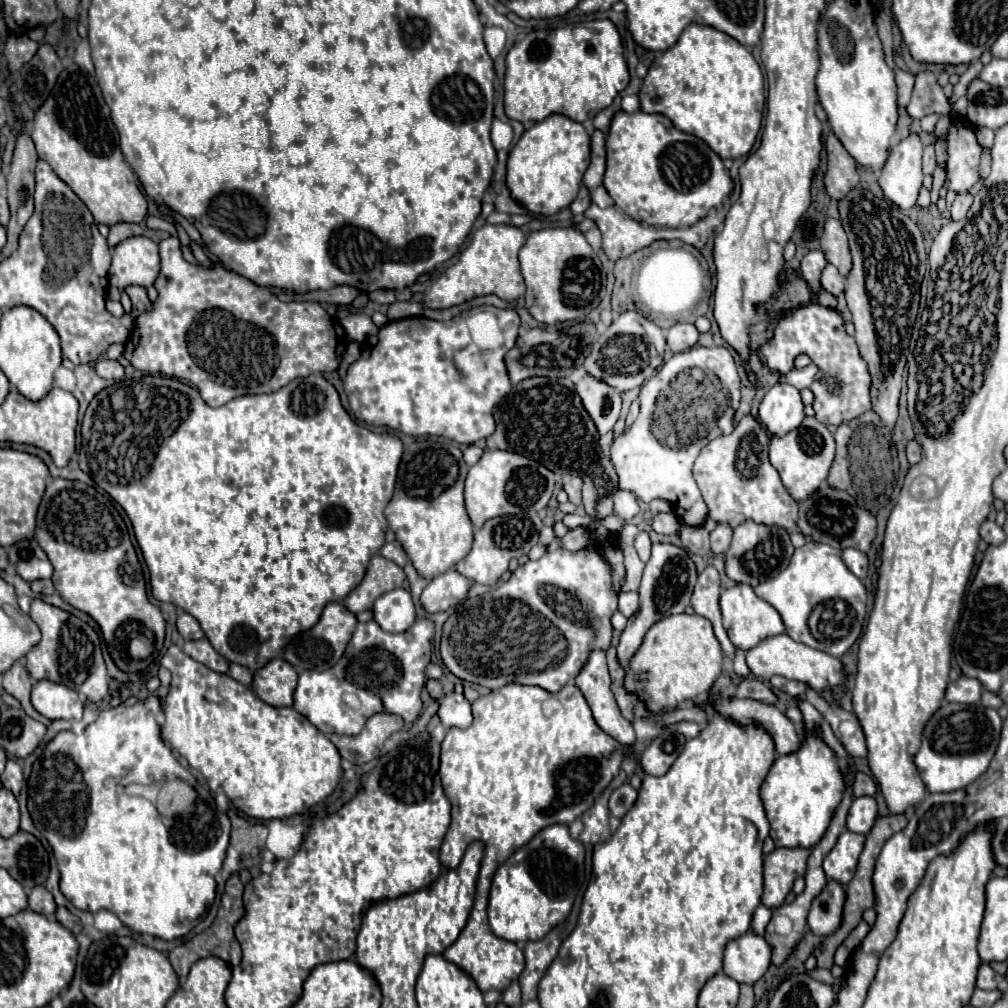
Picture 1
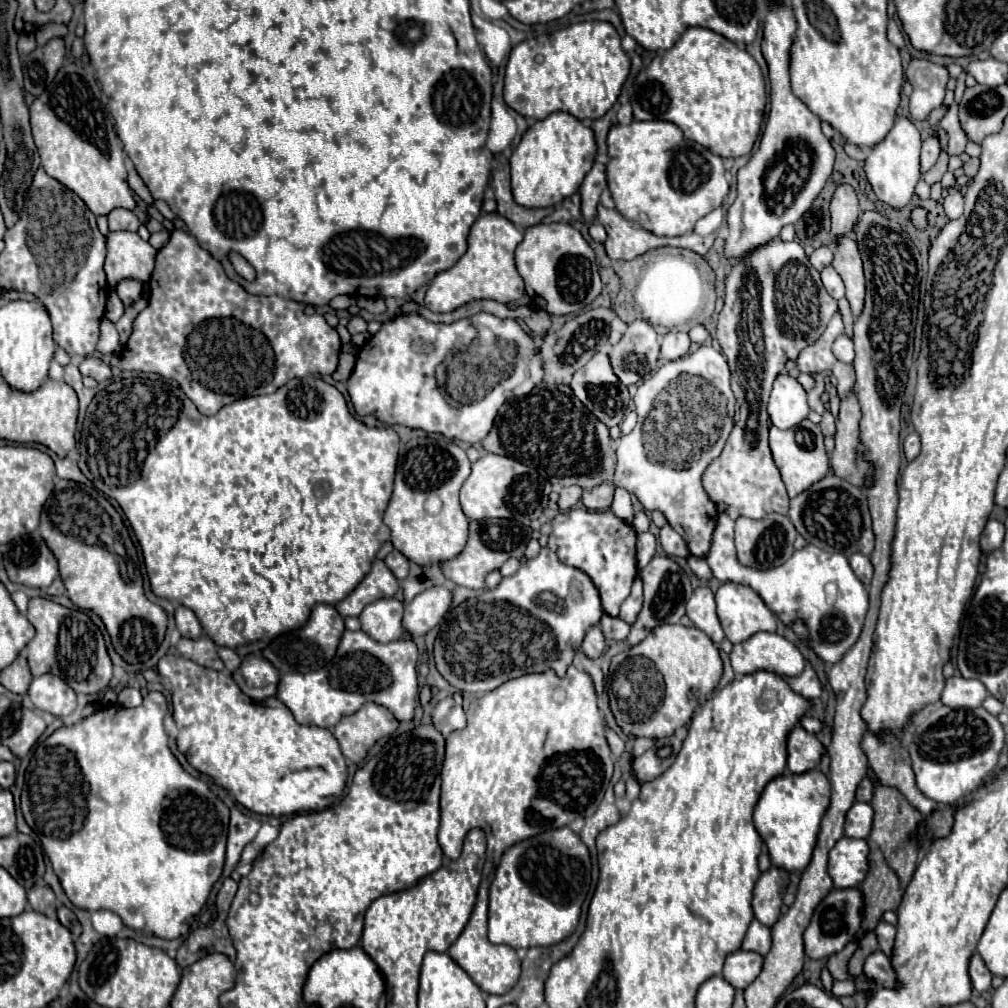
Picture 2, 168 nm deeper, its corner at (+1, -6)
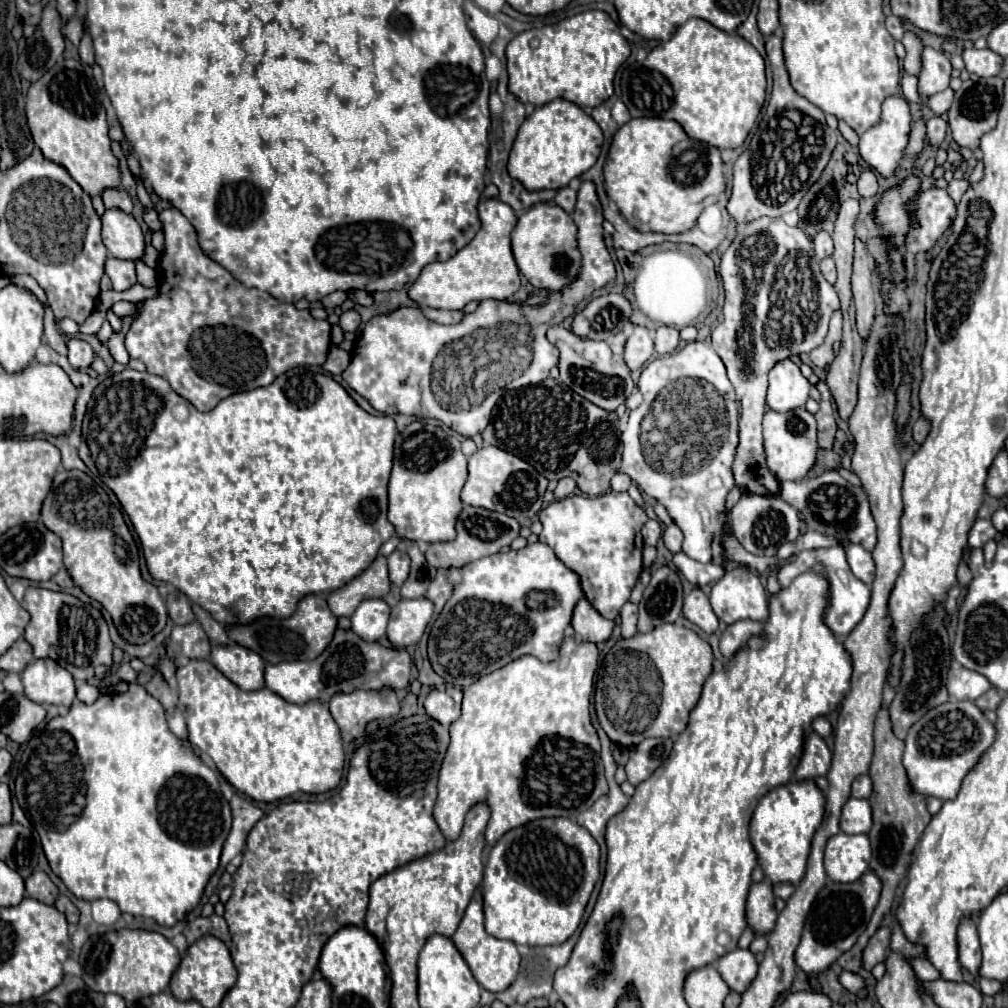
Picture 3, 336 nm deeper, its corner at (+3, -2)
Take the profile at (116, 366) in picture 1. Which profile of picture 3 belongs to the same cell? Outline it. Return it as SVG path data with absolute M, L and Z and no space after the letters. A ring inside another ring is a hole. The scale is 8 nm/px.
M73 338L73 340L67 344L67 348L69 348L67 358L69 358L69 362L71 362L73 368L87 368L87 366L91 366L91 362L95 360L93 348L91 348L87 342L79 340L79 338Z

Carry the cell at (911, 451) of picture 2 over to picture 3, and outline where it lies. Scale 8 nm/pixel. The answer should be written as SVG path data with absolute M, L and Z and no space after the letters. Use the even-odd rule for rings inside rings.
M919 418L919 420L913 424L913 428L911 428L911 436L913 436L913 440L915 440L917 444L921 444L921 442L925 440L927 432L929 432L929 422L925 422L925 418Z

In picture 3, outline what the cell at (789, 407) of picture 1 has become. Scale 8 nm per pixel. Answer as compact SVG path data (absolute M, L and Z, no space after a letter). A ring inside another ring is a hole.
M791 360L777 362L777 366L769 372L769 390L767 390L767 406L775 412L789 412L805 406L809 400L811 384L799 372L799 366Z

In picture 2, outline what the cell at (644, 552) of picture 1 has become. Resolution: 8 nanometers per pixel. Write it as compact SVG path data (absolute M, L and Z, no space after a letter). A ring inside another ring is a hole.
M651 532L639 534L639 538L637 538L637 562L639 562L639 568L649 564L649 560L655 556L655 548L657 548L657 540L655 540L655 536Z

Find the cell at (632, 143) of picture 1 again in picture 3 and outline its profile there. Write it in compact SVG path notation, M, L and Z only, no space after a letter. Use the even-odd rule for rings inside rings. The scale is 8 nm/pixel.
M655 116L631 118L615 132L603 174L607 196L641 232L679 234L693 228L703 208L725 190L721 152L691 140L679 122Z

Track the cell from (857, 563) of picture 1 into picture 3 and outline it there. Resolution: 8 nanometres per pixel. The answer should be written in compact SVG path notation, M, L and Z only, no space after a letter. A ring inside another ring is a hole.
M851 544L845 548L847 552L847 562L853 570L853 574L863 580L867 586L871 586L873 578L875 578L875 562L871 558L871 552L867 552L863 546L859 544Z

